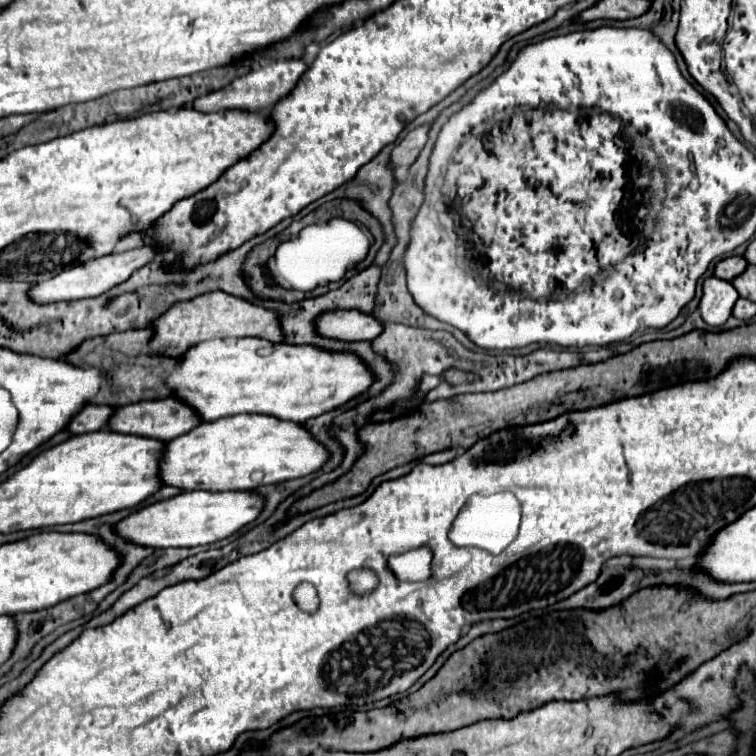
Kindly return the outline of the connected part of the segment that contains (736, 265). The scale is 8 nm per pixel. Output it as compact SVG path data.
M732 256L732 258L724 258L716 264L714 268L714 276L722 278L722 280L734 280L740 272L744 272L744 268L748 266L748 262L742 256Z

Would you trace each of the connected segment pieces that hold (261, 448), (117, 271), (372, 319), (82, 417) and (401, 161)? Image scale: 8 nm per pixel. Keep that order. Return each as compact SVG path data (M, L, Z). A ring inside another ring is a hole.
M236 414L214 422L202 422L198 428L182 434L166 444L162 470L162 482L166 486L178 486L184 490L254 490L268 484L278 484L294 478L318 472L330 460L330 450L314 438L314 434L300 422L278 420L274 416Z
M142 246L136 250L128 250L122 254L108 254L96 260L88 260L86 264L80 264L78 268L70 268L66 272L60 272L58 276L46 280L46 282L38 282L28 290L30 300L34 300L36 304L50 304L50 302L62 302L62 300L78 300L78 298L92 298L98 294L104 294L106 290L110 290L112 286L124 282L130 278L130 274L148 264L158 252L154 252L154 248L150 246Z
M358 310L326 312L318 318L318 332L340 340L374 340L382 334L384 324L374 316Z
M88 404L70 420L68 430L72 434L86 434L86 432L94 432L94 430L104 430L108 426L108 420L114 414L114 410L116 410L114 406L106 406L106 404Z
M422 124L406 134L406 138L392 150L392 164L394 166L410 166L416 158L418 152L426 144L426 136L430 132L430 124Z

